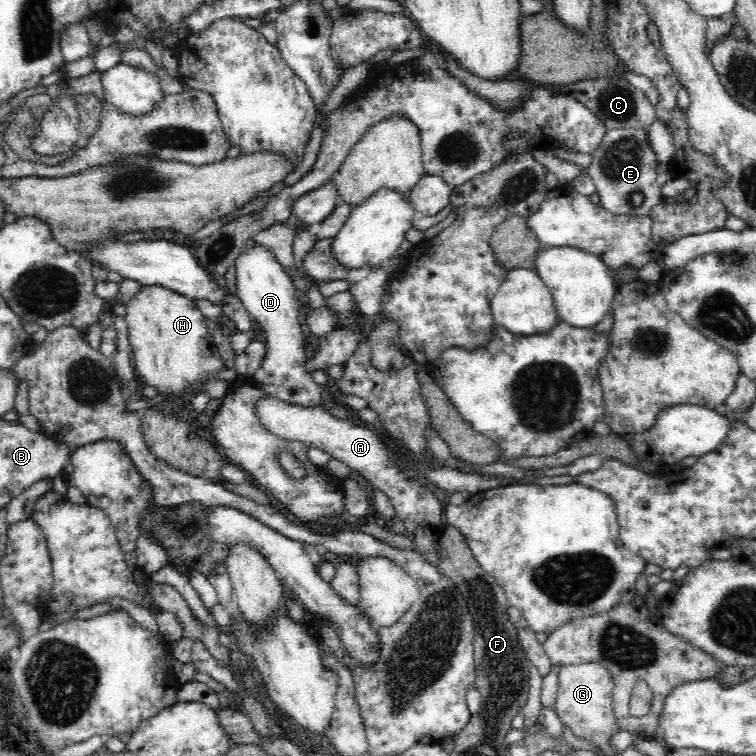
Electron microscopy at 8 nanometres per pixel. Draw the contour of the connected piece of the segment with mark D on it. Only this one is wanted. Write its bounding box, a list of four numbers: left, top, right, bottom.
[233,238,327,408]

